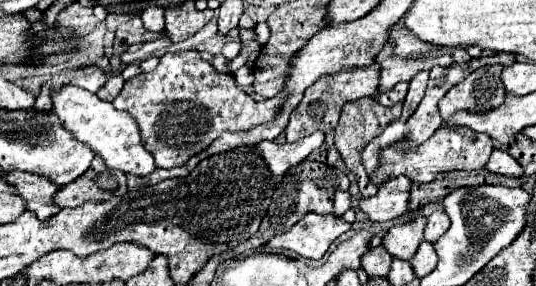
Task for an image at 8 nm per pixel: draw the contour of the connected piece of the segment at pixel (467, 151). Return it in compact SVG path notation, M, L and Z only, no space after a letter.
M440 127L428 141L424 141L422 145L410 149L410 151L400 151L394 147L386 147L380 153L380 167L376 169L376 173L370 175L370 181L374 185L380 185L382 181L390 179L390 177L398 177L398 175L406 175L412 181L418 183L428 183L436 177L436 173L442 171L452 171L452 169L482 169L490 157L490 153L494 151L492 139L484 133L476 133L468 127Z

